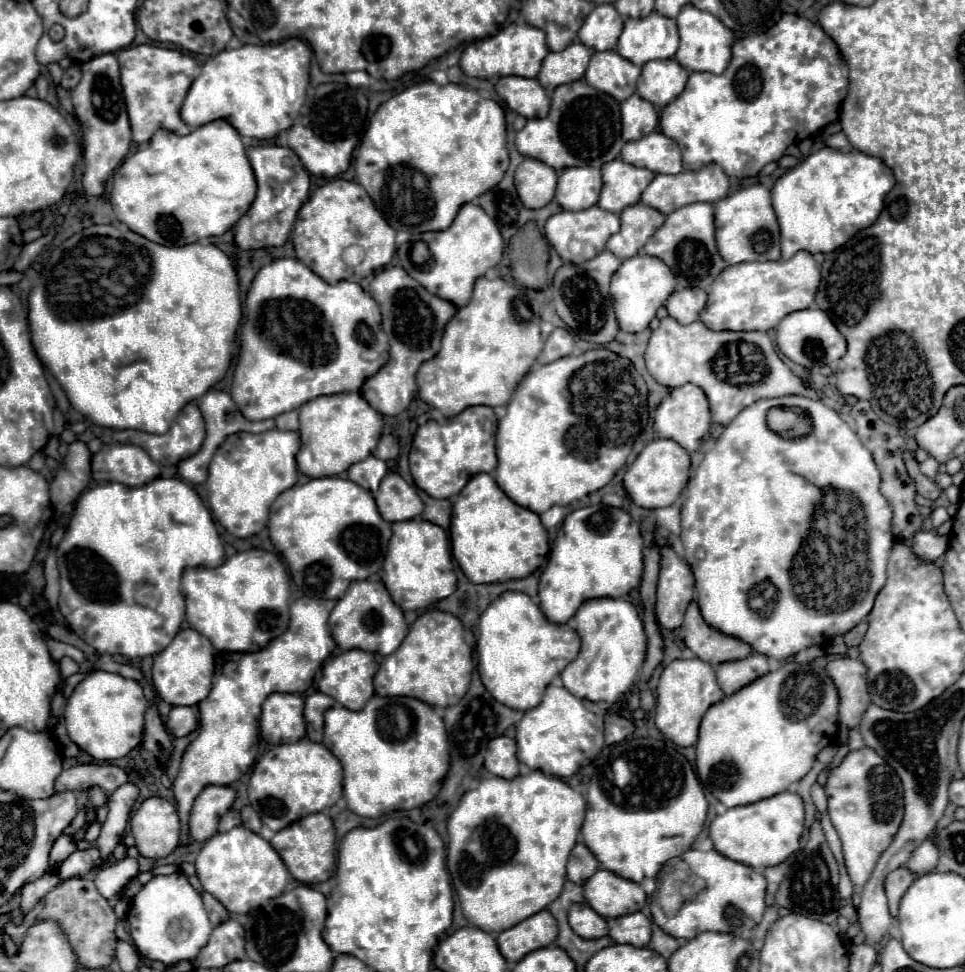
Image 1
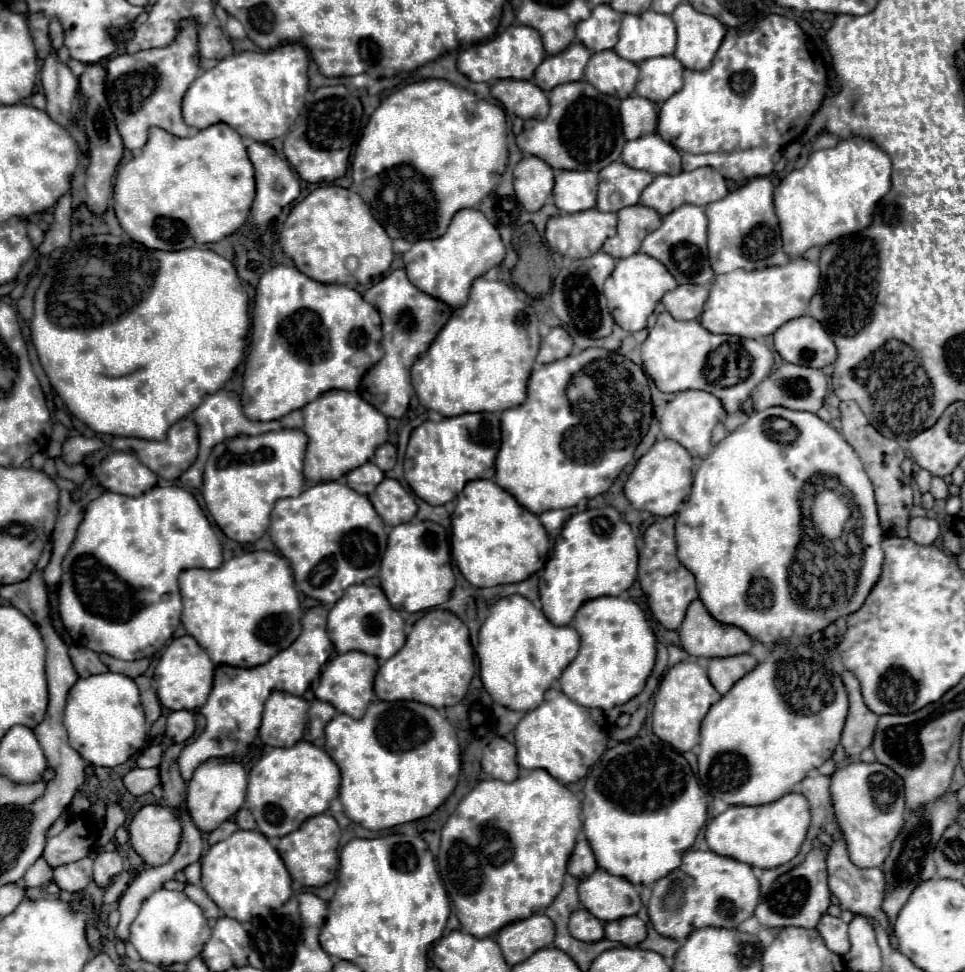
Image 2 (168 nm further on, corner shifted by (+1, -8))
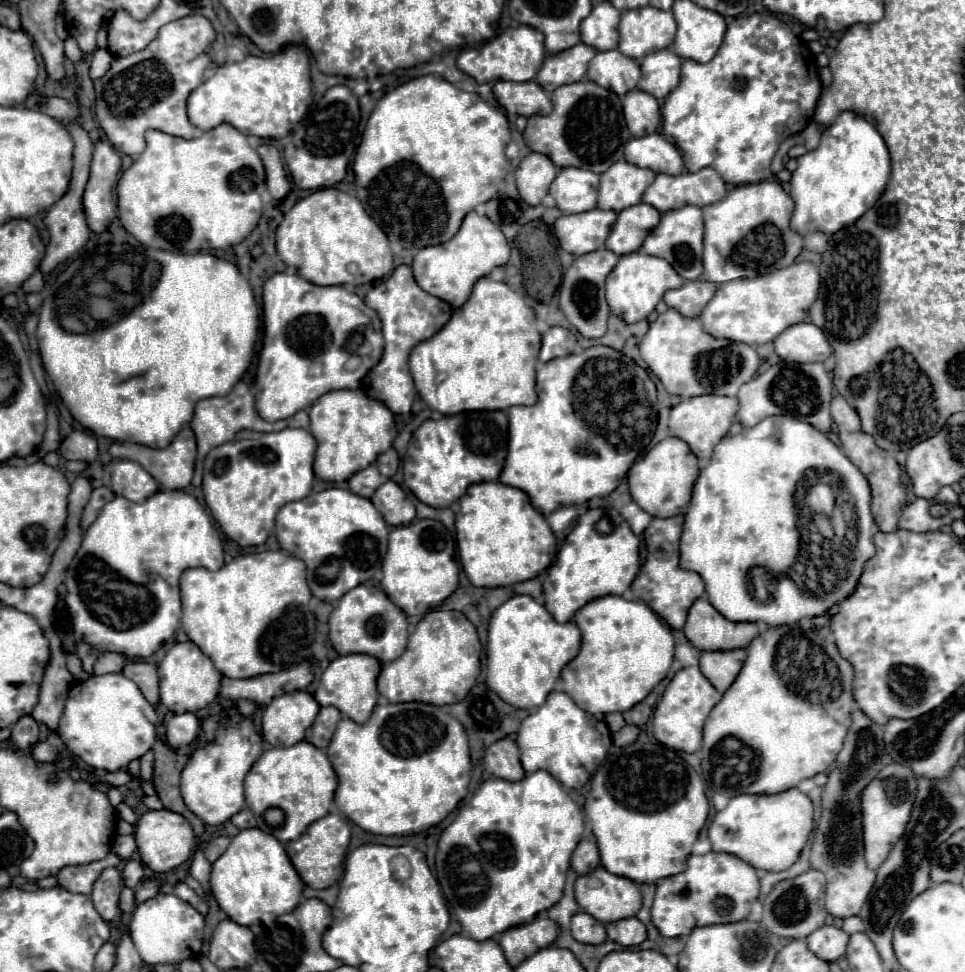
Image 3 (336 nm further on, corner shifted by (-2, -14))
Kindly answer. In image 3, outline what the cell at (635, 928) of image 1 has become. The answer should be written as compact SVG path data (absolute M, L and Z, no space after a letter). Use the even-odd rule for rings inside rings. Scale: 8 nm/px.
M625 918L619 922L611 922L605 926L609 940L621 944L621 946L637 946L647 938L647 930L643 922L637 918Z

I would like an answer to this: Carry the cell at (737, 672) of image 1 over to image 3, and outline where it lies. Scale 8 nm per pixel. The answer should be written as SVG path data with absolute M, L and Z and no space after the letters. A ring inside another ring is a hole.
M727 650L727 652L701 652L699 666L703 676L723 694L737 678L743 660L747 658L745 650Z

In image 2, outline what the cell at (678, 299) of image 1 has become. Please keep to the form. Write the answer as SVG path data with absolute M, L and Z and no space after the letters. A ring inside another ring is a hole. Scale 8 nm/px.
M684 284L666 292L662 304L676 320L694 320L700 316L704 302L708 298L708 288L700 284Z

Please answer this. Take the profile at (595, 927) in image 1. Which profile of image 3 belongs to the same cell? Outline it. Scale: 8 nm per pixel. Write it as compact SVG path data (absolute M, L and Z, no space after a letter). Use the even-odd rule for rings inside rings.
M579 912L571 918L571 934L583 944L603 944L607 940L605 926L585 912Z

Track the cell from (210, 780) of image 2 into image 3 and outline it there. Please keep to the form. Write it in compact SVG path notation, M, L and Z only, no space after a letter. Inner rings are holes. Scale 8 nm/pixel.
M233 714L221 720L215 740L207 742L203 748L197 748L181 772L181 796L185 806L209 826L225 824L231 816L245 808L243 782L261 752L263 738L255 730L251 718Z

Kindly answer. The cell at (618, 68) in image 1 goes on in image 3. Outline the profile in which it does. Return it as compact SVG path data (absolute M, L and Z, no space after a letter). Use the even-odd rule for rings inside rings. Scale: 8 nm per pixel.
M607 50L595 54L587 78L605 90L615 92L617 96L625 96L637 88L641 72L639 64L633 58L619 54L619 50Z

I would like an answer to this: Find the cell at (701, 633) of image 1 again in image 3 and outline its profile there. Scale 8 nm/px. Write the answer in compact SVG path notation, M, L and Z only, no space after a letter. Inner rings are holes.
M699 598L689 610L683 632L697 650L723 652L747 648L761 628L751 622L729 622L705 598Z

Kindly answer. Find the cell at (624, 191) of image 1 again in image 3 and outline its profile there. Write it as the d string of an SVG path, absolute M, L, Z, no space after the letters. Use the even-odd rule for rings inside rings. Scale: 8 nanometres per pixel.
M615 162L615 166L601 174L597 208L621 212L635 206L641 202L645 188L651 186L653 180L653 170L631 166L629 162Z

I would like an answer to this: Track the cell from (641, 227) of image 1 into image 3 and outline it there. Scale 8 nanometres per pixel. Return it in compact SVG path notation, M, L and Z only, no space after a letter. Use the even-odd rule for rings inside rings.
M635 204L617 214L617 222L605 242L605 248L617 256L637 252L645 242L647 234L659 224L661 212L647 204Z

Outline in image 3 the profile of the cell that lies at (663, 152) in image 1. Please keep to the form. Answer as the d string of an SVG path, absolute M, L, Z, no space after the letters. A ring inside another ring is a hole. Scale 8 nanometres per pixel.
M649 134L643 138L633 138L625 146L625 160L655 170L655 174L681 174L683 158L679 150L667 142L661 134Z

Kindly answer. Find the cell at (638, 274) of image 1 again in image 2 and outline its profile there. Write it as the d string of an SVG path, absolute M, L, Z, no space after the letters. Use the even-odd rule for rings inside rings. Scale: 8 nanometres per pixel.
M636 252L628 258L620 258L616 262L614 272L608 276L606 284L604 284L604 296L608 300L608 310L612 312L616 324L628 332L636 332L646 328L646 320L648 316L654 312L656 304L660 302L660 298L664 296L664 292L676 288L676 280L674 276L664 268L664 264L660 264L660 260Z

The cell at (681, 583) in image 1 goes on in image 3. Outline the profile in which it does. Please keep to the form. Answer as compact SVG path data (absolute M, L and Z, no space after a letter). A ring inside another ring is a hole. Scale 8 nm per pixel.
M683 516L673 518L653 518L649 528L645 530L645 560L641 566L639 576L633 582L633 592L637 598L641 598L655 614L659 614L673 630L681 630L687 612L693 606L695 600L705 596L703 580L699 574L683 570L679 566L679 538L683 530Z

